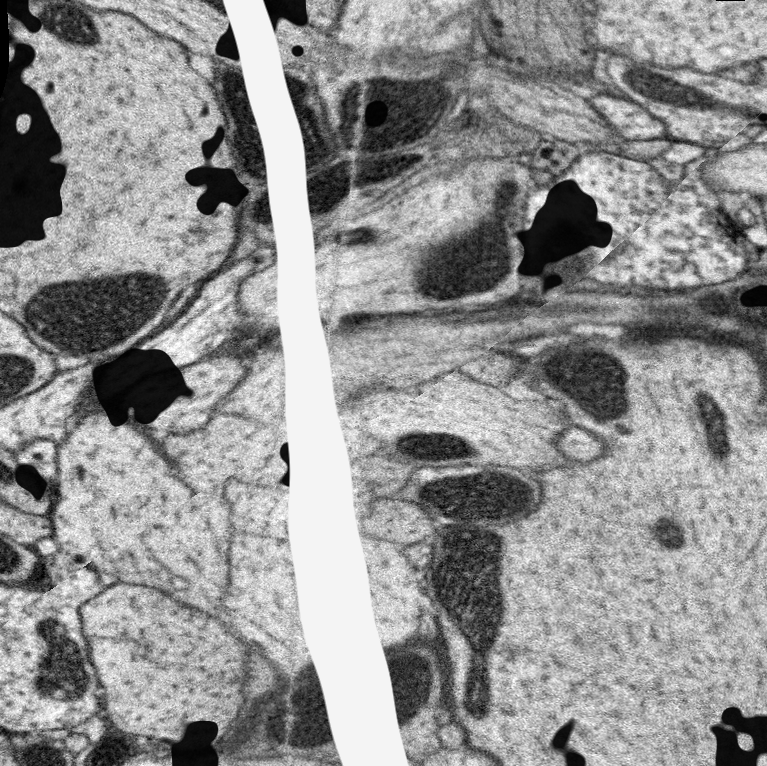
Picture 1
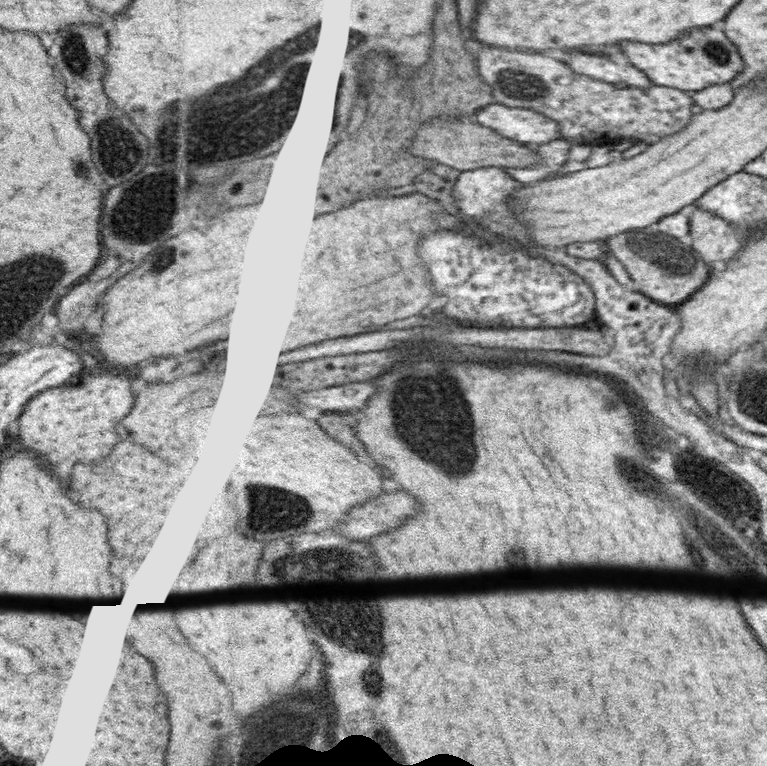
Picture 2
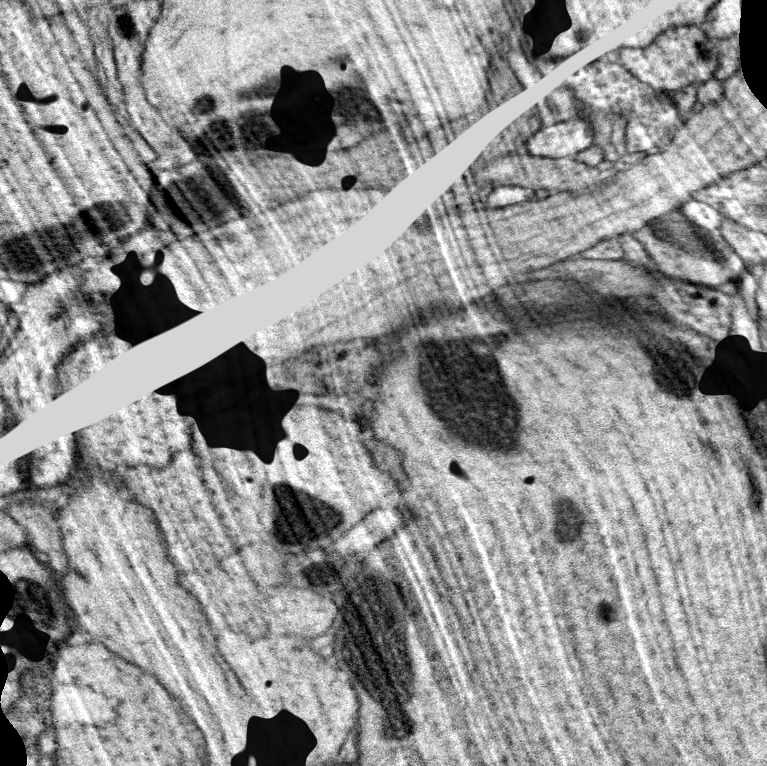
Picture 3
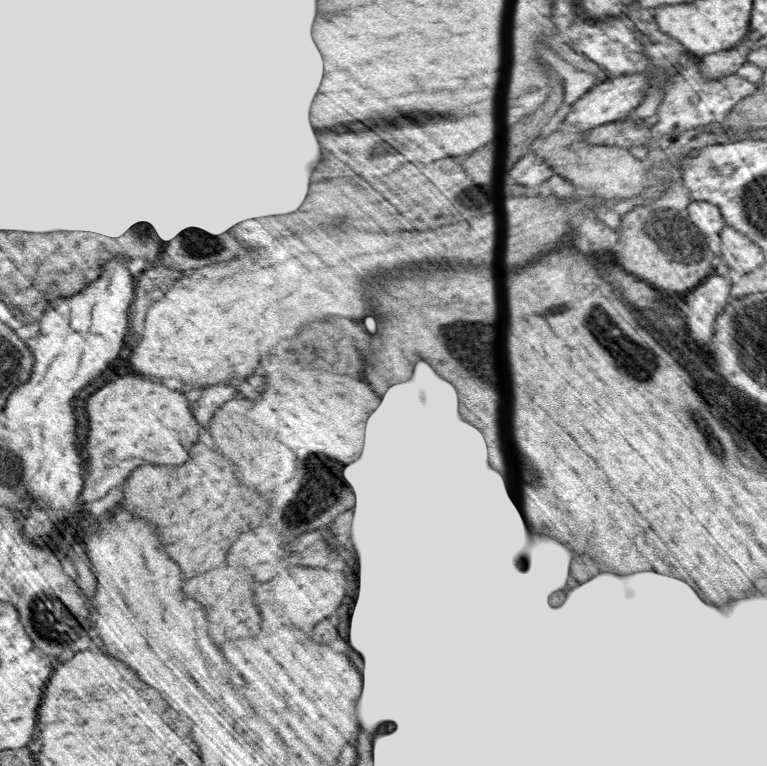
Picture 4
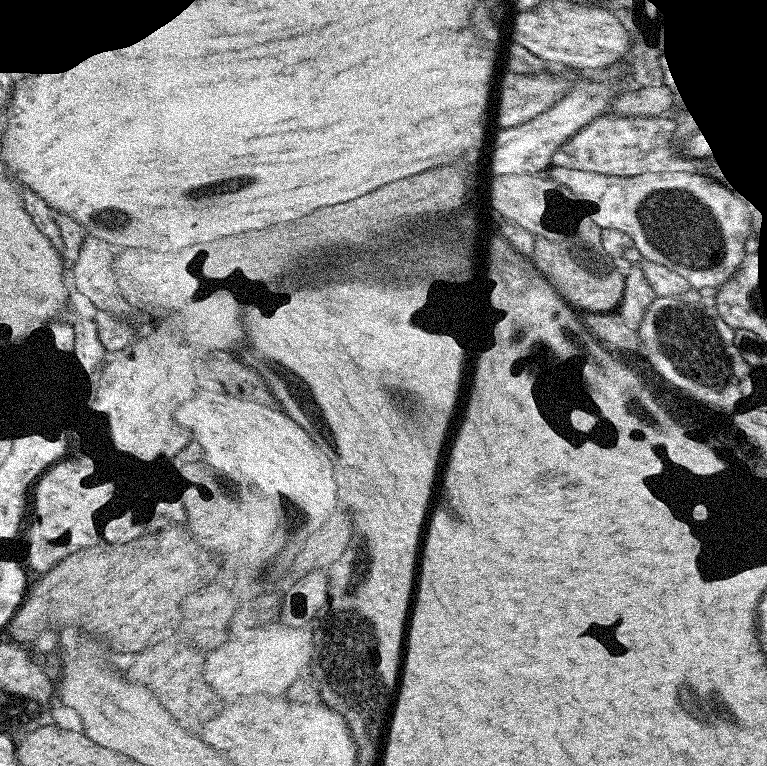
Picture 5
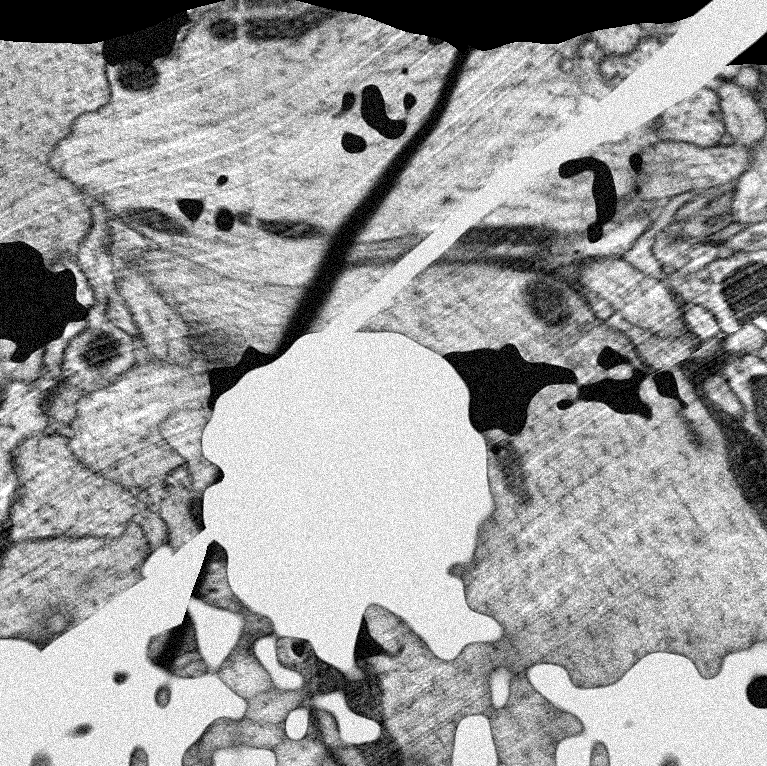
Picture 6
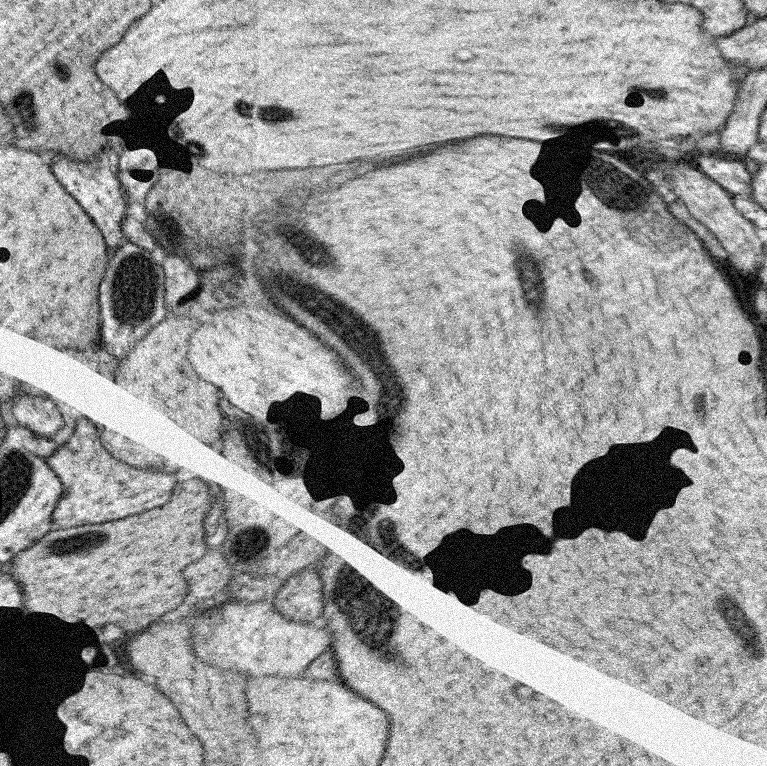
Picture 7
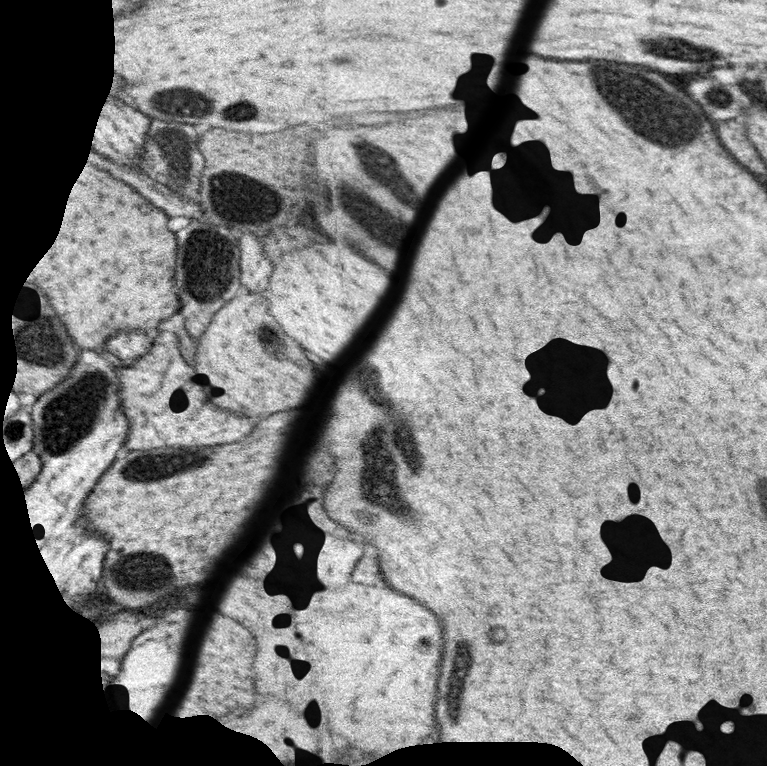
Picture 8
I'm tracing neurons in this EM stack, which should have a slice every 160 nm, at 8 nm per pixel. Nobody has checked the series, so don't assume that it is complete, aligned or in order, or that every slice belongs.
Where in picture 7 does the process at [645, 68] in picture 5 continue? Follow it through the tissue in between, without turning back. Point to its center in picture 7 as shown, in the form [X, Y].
[760, 2]

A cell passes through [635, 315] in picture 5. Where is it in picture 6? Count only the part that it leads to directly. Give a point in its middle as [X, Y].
[749, 339]

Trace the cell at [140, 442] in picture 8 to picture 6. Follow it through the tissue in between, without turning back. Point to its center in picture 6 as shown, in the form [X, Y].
[53, 494]

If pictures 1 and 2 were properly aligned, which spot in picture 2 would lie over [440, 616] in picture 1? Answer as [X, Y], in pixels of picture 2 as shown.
[321, 636]

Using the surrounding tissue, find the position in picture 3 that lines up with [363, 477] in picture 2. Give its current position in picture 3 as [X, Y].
[401, 482]

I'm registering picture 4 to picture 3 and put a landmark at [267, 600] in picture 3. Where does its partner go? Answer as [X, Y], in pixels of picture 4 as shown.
[275, 578]

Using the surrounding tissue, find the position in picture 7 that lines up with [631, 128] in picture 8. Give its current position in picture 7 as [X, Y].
[606, 199]

